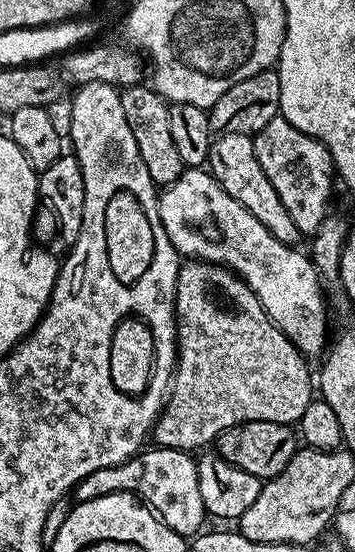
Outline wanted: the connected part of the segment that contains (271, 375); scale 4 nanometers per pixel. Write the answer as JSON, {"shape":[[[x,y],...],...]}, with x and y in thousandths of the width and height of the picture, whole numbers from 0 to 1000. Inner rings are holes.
{"shape":[[[496,567],[496,578],[496,674],[465,743],[428,783],[431,801],[448,812],[544,819],[594,808],[623,784],[682,764],[783,764],[825,772],[845,763],[885,723],[885,683],[873,679],[865,649],[758,576],[732,582],[732,589],[721,589],[721,582],[665,589],[665,596],[676,596],[676,625],[654,625],[654,596],[642,596],[642,582],[608,574],[608,567],[586,567],[586,574],[530,574],[530,582],[518,582],[518,567]]]}

